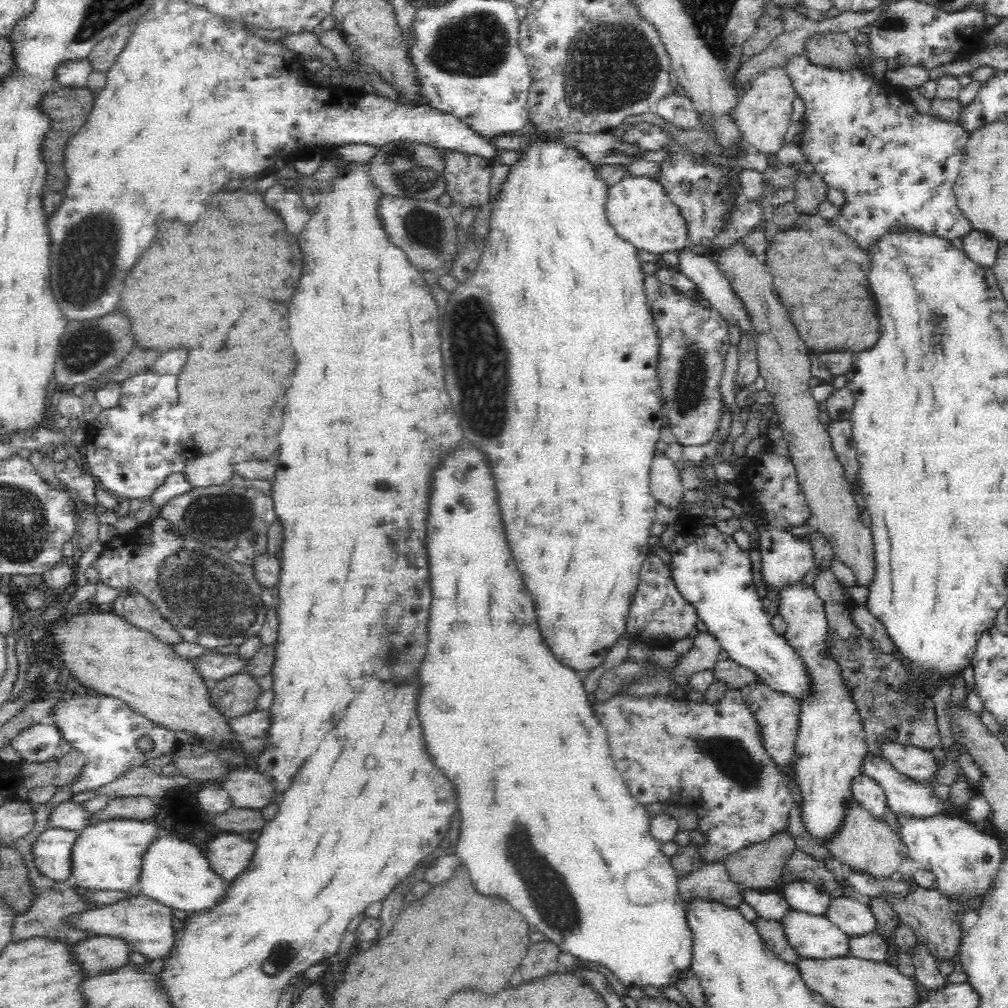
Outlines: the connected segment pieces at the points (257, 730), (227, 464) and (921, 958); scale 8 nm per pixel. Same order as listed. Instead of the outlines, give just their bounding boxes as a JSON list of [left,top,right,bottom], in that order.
[[228,708,272,744],[182,446,236,487],[910,942,947,993]]

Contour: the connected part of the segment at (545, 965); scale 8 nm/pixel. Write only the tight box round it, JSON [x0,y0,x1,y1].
[510,938,560,984]

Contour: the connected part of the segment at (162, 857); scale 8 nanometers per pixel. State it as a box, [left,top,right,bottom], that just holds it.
[139,834,230,914]

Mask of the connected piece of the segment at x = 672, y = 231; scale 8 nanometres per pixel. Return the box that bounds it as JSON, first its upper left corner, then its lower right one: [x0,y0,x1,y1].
[606,176,690,254]

